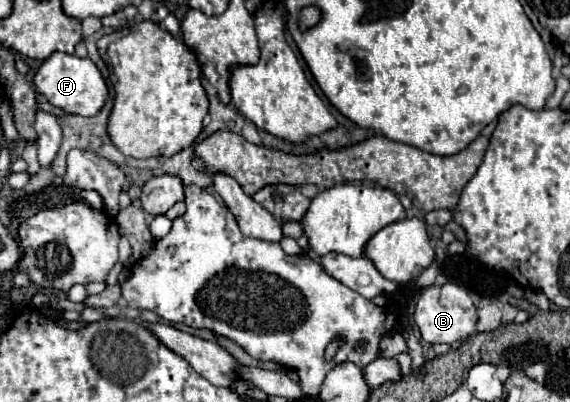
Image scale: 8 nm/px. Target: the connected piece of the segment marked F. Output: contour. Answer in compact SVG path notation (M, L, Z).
M52 53L34 73L36 93L42 95L54 107L64 109L66 113L80 117L94 117L106 105L108 87L98 71L98 67L90 59L80 59L68 53Z

